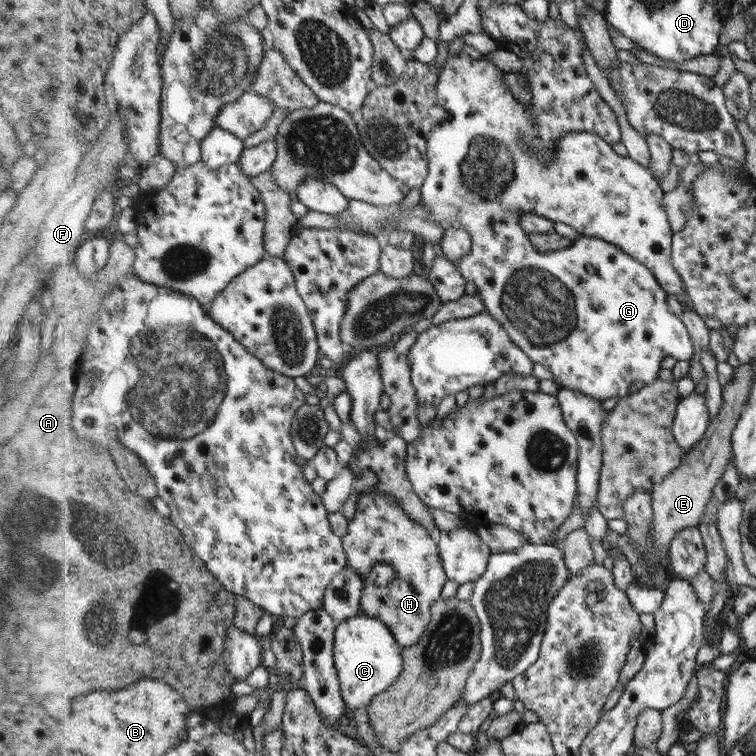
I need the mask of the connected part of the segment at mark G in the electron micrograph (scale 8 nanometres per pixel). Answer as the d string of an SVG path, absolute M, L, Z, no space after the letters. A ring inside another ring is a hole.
M460 50L458 54L448 54L444 69L437 80L437 103L443 108L446 116L432 127L427 137L427 155L430 157L430 174L424 180L420 188L421 201L424 207L428 207L428 221L434 221L443 228L458 226L464 228L471 235L471 251L456 261L456 270L462 273L464 280L472 282L476 286L477 296L486 304L486 310L510 334L510 337L531 359L548 366L554 378L560 380L561 388L575 389L584 396L592 396L600 402L613 403L617 399L626 398L632 392L642 386L650 386L658 379L660 364L664 358L672 356L678 361L688 361L698 350L691 339L687 325L682 317L670 312L667 295L674 295L686 302L689 293L684 284L679 270L671 258L671 243L674 239L674 230L671 229L670 218L667 216L666 207L663 204L664 191L650 168L636 164L630 157L620 156L603 137L591 132L568 132L563 139L556 144L556 151L550 160L544 160L538 156L538 152L532 146L532 137L536 135L536 118L532 108L520 103L507 90L502 83L503 70L488 60L487 57L478 60L472 59ZM523 212L533 212L552 220L552 222L564 222L572 228L576 228L579 236L572 240L572 244L564 250L556 250L548 253L538 252L531 247L528 233L522 228L521 216Z

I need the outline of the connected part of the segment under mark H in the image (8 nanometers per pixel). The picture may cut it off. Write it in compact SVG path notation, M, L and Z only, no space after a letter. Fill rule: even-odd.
M377 492L360 495L356 512L346 526L343 548L347 554L347 567L367 582L362 596L362 613L384 620L384 624L396 632L396 640L400 640L404 648L414 646L423 638L431 622L431 607L441 598L447 581L436 535L408 516L395 498ZM380 564L394 570L390 585L376 585L370 578L371 572Z

